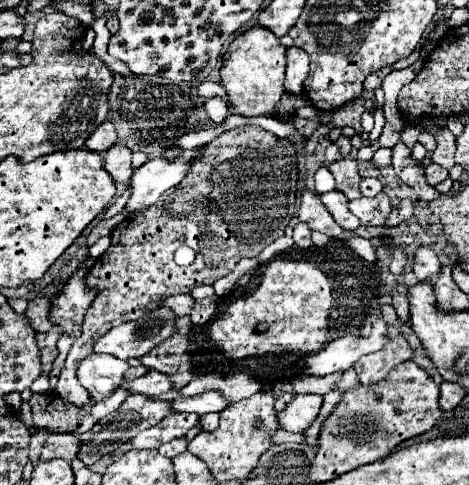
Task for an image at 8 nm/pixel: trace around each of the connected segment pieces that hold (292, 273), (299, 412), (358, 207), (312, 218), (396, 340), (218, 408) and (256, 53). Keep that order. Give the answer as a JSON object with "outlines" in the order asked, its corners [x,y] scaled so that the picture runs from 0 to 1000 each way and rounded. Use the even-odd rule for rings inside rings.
{"outlines":[[[[591,530],[565,546],[561,579],[544,604],[493,625],[471,654],[454,658],[441,691],[488,740],[599,728],[676,728],[699,705],[697,658],[706,649],[706,633],[706,588],[689,559],[655,538]],[[552,666],[569,670],[565,687],[544,682]]],[[[629,814],[629,823],[612,831],[603,847],[591,852],[595,880],[620,893],[650,889],[676,860],[684,831],[689,831],[684,814]]],[[[808,398],[804,406],[765,406],[744,419],[744,431],[770,464],[817,464],[834,439],[834,410],[821,398]]],[[[646,394],[642,427],[638,427],[638,452],[659,464],[667,476],[684,476],[701,489],[723,489],[731,472],[714,460],[714,452],[701,443],[693,423],[680,414],[680,402],[667,394]]],[[[829,674],[821,715],[804,728],[770,736],[753,761],[761,765],[765,786],[774,794],[791,794],[821,781],[829,765],[842,761],[851,748],[864,748],[876,740],[881,740],[881,720],[859,695],[859,682],[846,674]]],[[[458,806],[429,810],[429,814],[416,814],[416,819],[382,814],[377,823],[365,827],[369,847],[377,847],[377,852],[390,852],[390,847],[394,852],[420,852],[424,860],[433,860],[441,852],[471,852],[480,839],[484,839],[484,827]]],[[[552,47],[531,56],[488,93],[471,138],[471,163],[493,208],[493,233],[548,241],[548,237],[578,237],[586,229],[586,216],[608,192],[603,184],[608,134],[612,134],[608,109],[612,97],[599,93],[595,76],[586,76],[569,56]]]]}

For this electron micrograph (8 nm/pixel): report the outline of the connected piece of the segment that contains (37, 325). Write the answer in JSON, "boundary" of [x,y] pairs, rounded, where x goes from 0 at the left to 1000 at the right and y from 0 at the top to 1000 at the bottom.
{"boundary":[[[79,612],[79,616],[62,621],[53,654],[79,687],[104,682],[113,674],[113,666],[104,662],[104,633],[109,633],[109,616],[100,616],[100,612]]]}

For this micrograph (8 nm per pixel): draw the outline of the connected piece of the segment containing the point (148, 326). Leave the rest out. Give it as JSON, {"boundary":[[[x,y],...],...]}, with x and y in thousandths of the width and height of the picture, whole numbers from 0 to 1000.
{"boundary":[[[352,633],[326,637],[292,662],[271,662],[232,678],[220,695],[211,695],[198,707],[198,728],[228,728],[262,744],[279,736],[305,736],[326,715],[365,695],[369,678],[373,678],[369,641]]]}

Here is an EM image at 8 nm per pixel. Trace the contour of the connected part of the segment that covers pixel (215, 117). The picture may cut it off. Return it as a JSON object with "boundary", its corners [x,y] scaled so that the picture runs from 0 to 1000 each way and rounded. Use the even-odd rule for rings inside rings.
{"boundary":[[[454,200],[454,204],[446,204],[446,208],[437,212],[437,229],[441,229],[441,237],[446,237],[446,245],[450,245],[454,254],[475,254],[480,241],[488,237],[484,212],[480,212],[475,204],[463,204],[463,200]]]}

